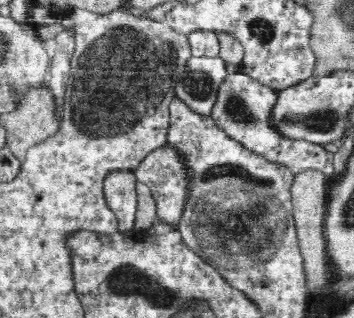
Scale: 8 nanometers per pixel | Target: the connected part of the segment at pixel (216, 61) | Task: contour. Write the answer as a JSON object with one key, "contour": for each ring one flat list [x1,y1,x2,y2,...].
{"contour":[[192,56,184,71,176,74,174,95,194,113,210,116,218,88,228,75,224,59]]}

